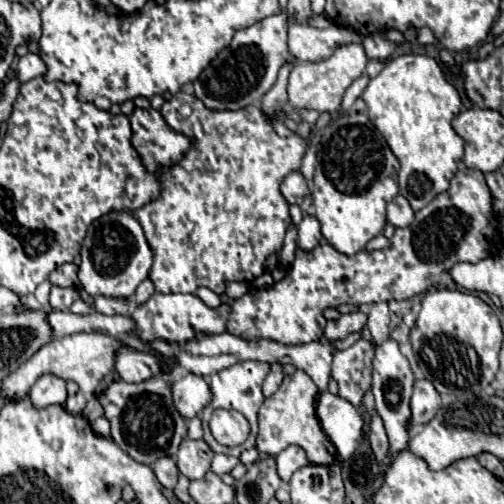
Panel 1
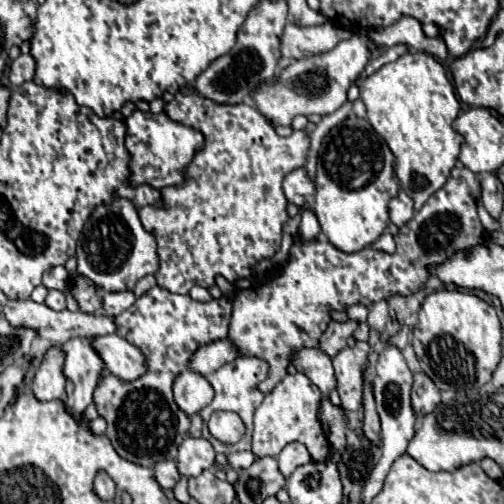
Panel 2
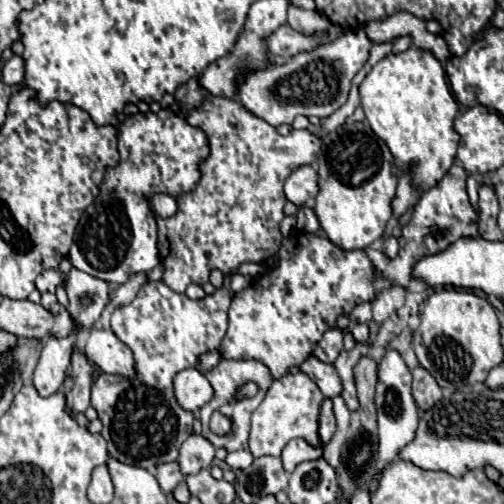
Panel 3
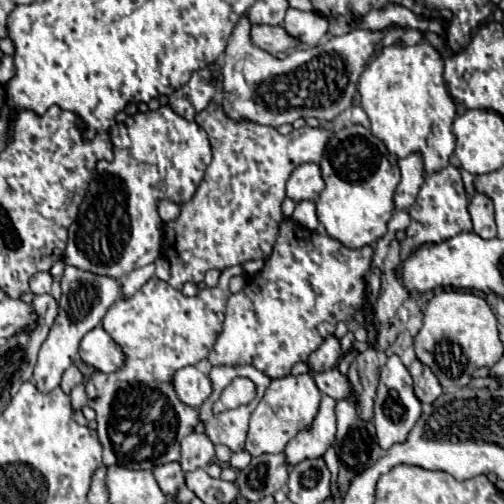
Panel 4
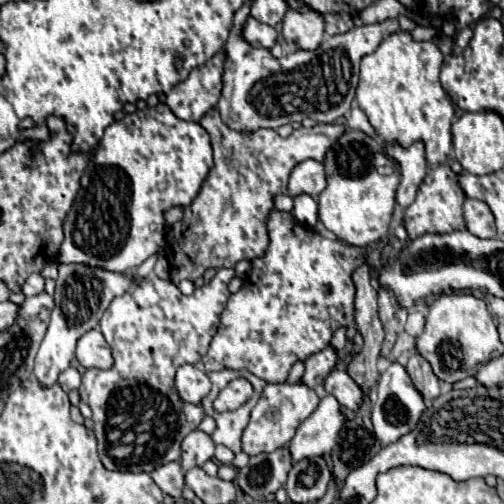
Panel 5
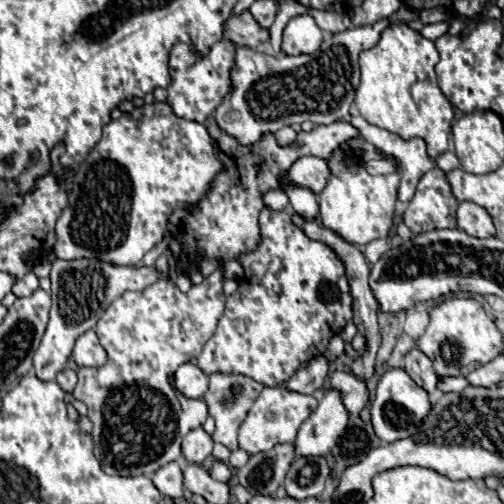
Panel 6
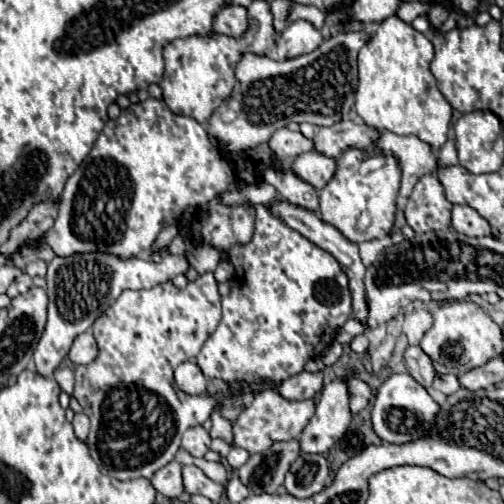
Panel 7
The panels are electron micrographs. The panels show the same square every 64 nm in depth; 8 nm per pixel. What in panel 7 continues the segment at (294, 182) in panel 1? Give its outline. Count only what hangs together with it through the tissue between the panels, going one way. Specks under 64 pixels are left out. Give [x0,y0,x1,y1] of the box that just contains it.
[292,150,336,190]

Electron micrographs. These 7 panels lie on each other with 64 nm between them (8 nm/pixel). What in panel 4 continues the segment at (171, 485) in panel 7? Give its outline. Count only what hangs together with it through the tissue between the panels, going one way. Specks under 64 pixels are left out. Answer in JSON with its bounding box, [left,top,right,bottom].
[154,462,184,496]

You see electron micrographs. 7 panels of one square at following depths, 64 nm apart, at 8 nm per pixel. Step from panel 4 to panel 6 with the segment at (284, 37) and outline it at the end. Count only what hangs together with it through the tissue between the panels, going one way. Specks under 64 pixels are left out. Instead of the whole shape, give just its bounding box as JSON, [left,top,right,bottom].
[224,10,270,48]

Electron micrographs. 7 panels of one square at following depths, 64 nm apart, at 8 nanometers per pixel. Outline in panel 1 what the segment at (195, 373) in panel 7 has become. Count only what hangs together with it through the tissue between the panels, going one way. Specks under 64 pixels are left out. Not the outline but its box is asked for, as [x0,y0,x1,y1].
[172,374,212,420]

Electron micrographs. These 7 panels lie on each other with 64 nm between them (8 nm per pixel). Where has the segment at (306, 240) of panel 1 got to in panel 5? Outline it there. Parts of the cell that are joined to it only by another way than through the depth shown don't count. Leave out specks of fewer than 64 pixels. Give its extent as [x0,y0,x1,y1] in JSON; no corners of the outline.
[294,194,318,228]

